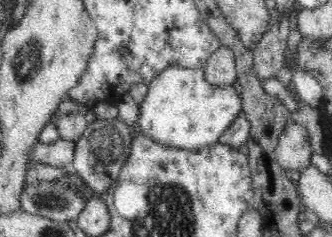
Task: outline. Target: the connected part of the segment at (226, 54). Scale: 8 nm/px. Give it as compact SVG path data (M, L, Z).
M222 46L217 48L207 60L204 67L204 78L215 87L235 85L238 79L233 50Z

